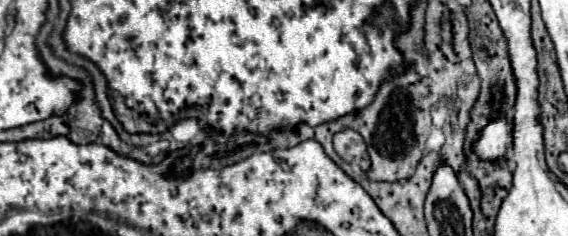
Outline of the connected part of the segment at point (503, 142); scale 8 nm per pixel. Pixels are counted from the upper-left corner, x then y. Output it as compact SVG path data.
M498 113L482 131L474 149L480 155L480 159L492 161L506 155L506 151L510 149L510 139L512 139L512 121Z

